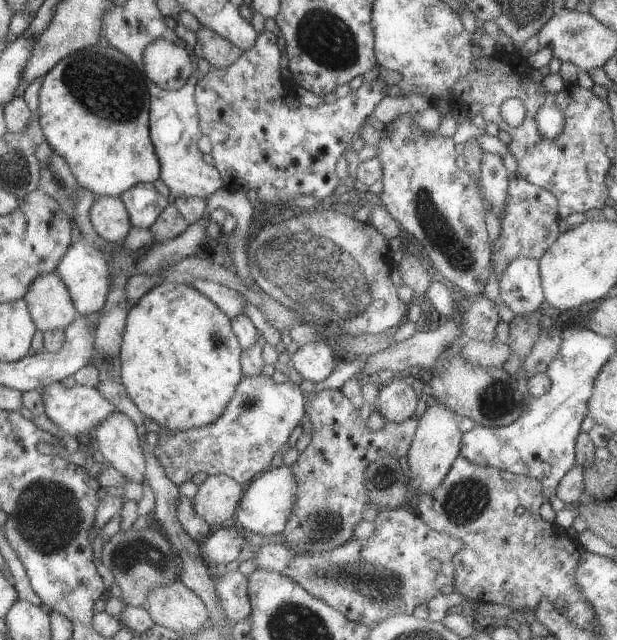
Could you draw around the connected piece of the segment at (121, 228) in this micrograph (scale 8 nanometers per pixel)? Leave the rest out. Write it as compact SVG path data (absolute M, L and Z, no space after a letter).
M97 197L91 217L96 232L108 242L128 240L134 228L132 217L120 197Z

